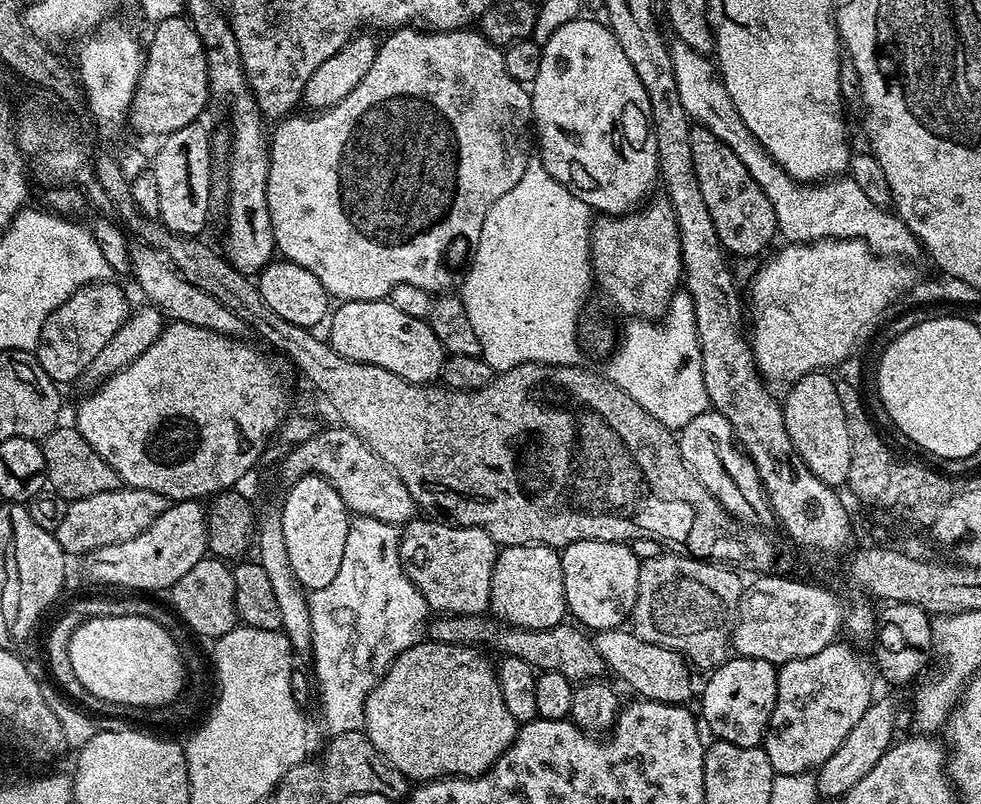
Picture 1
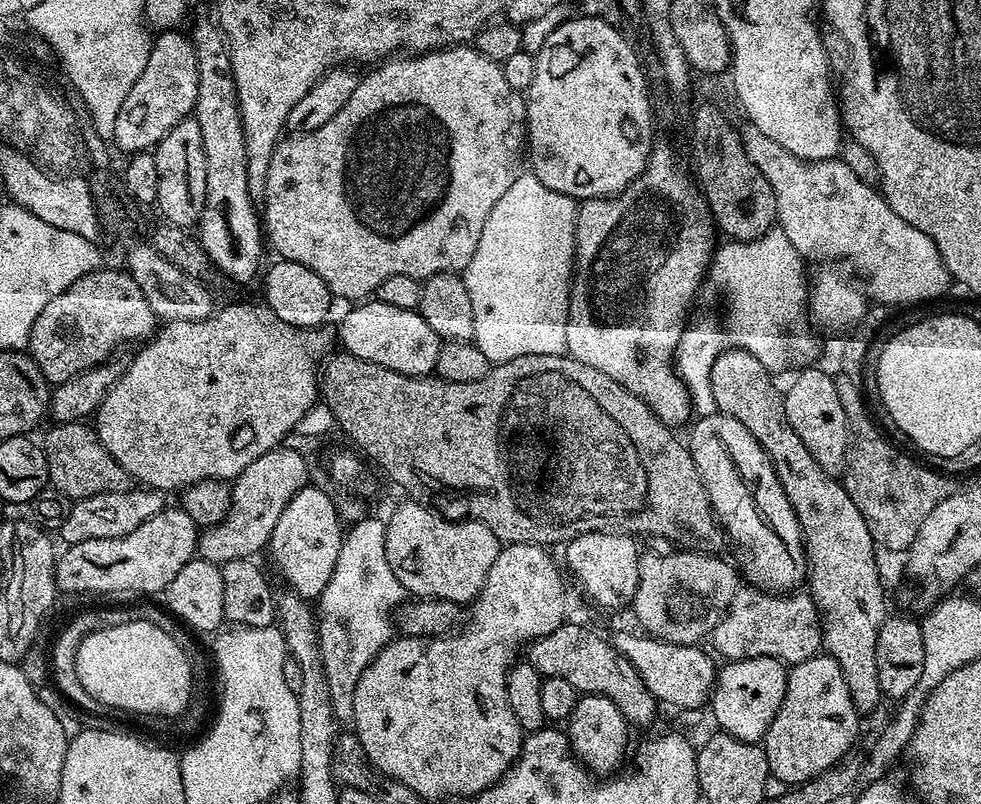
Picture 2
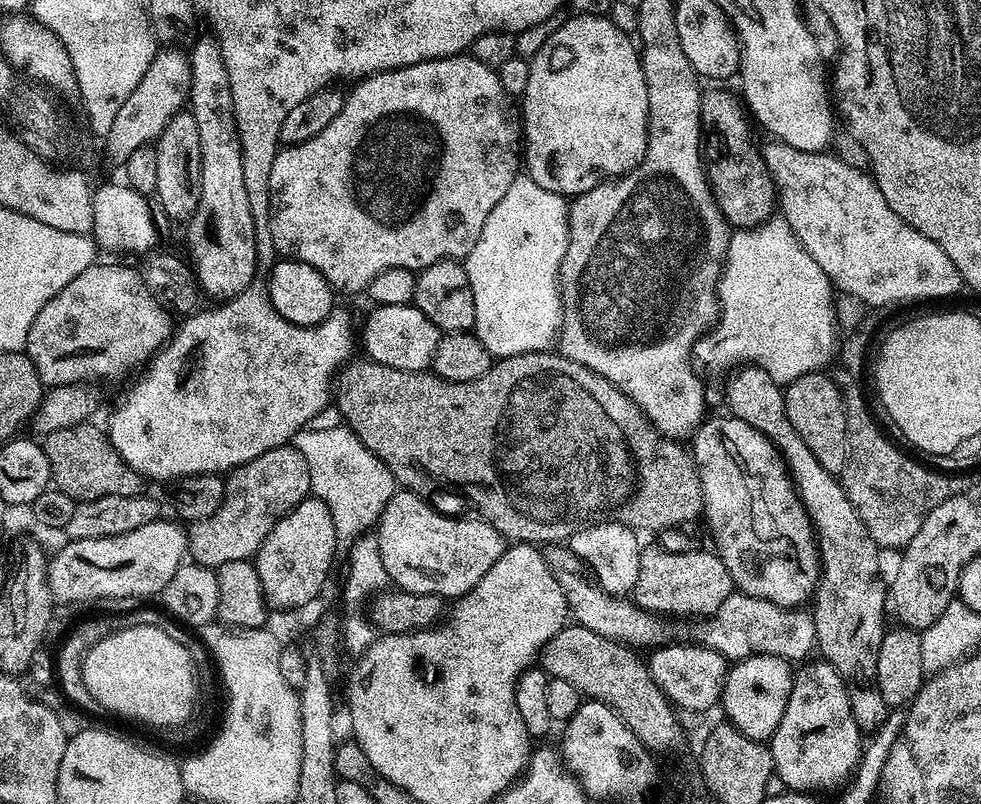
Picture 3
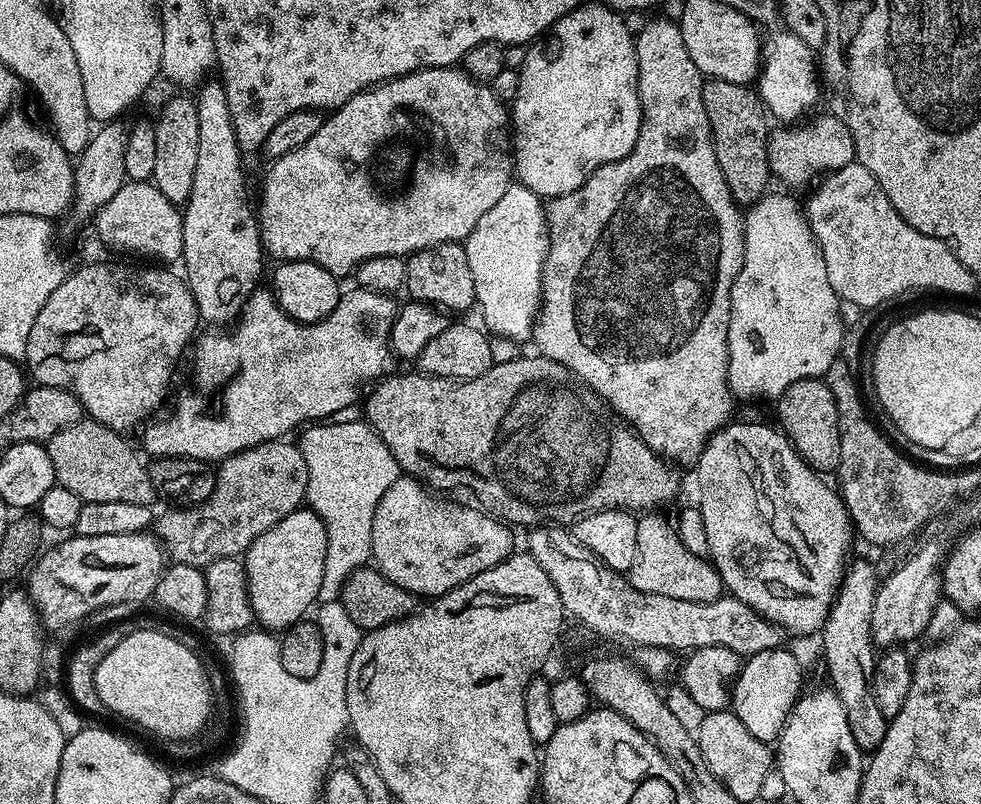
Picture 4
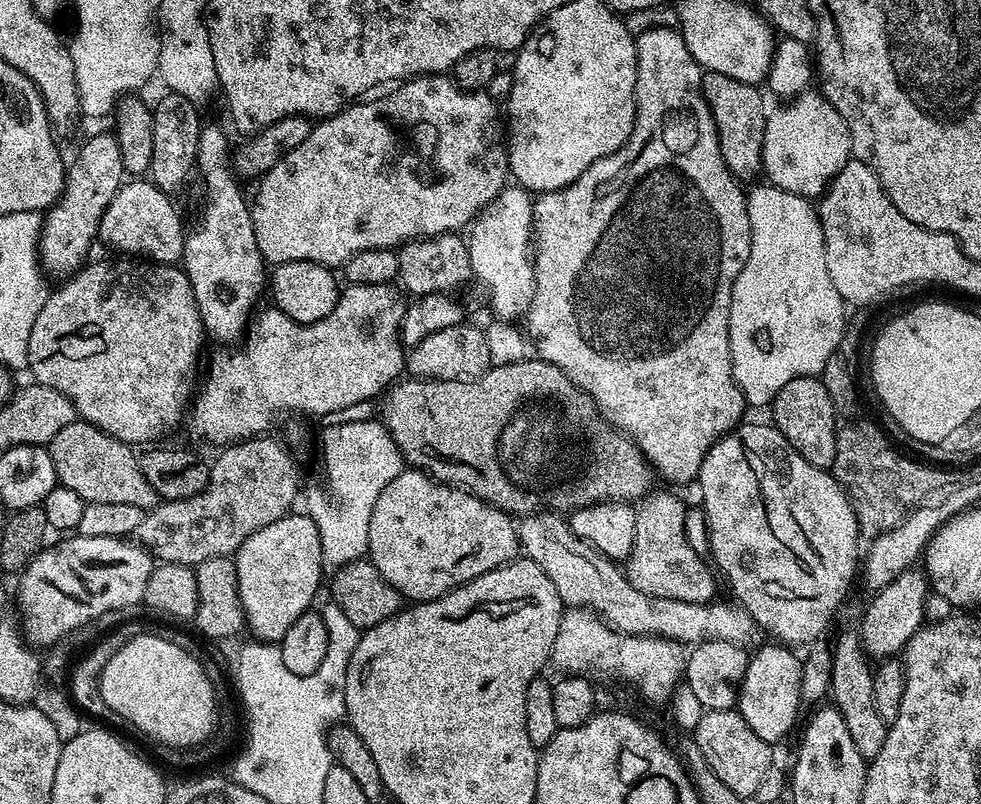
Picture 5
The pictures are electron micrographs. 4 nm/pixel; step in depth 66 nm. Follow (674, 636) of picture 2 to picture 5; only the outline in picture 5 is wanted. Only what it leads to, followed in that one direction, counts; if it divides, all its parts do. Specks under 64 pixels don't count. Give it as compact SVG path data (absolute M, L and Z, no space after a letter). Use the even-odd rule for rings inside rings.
M653 490L639 501L634 526L634 546L626 561L626 575L634 590L642 590L642 594L647 596L707 604L715 597L712 595L716 592L717 577L709 561L703 555L695 553L693 546L687 541L685 511L686 504L672 492Z

